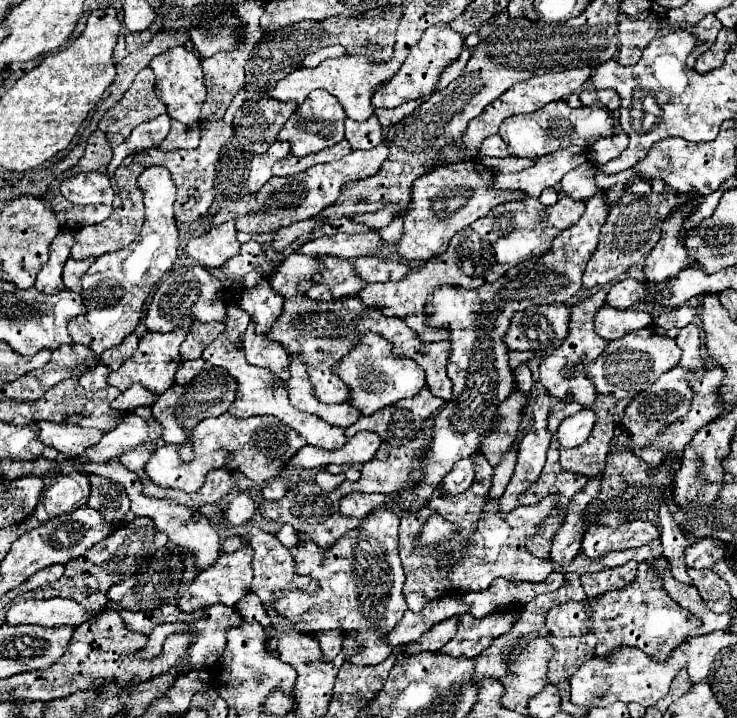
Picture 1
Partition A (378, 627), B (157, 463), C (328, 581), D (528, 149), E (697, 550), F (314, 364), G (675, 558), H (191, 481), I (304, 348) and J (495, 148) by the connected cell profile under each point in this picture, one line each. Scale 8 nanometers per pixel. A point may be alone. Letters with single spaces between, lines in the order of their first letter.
A C
B H
D
E
F I
G
J

